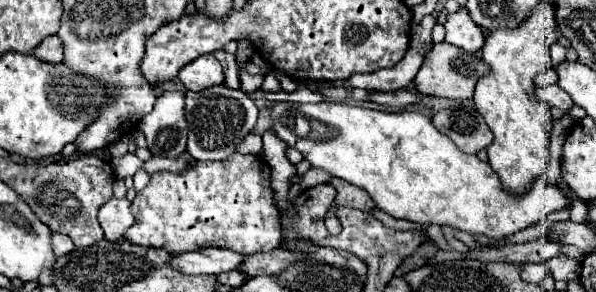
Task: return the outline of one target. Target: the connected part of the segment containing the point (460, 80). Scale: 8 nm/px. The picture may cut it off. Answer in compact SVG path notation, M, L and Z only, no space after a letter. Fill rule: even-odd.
M439 42L439 44L433 44L431 52L425 56L425 62L415 78L415 88L419 94L425 94L425 96L465 100L465 98L473 98L477 80L487 76L489 72L491 72L491 68L489 68L489 64L483 62L483 58L463 52L461 48L451 46L447 42Z

